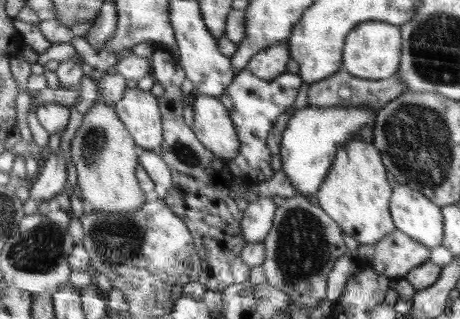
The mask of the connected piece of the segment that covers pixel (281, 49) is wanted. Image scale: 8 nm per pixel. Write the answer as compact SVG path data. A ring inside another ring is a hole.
M286 41L259 52L246 68L259 78L269 80L285 72L287 61L290 59L290 51Z

